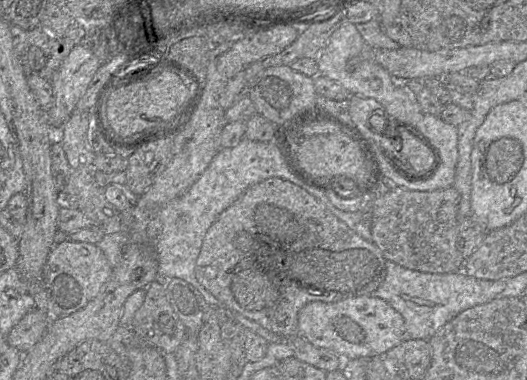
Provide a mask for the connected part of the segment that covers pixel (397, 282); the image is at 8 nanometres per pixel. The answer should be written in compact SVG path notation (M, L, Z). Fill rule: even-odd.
M386 262L386 275L372 294L386 301L404 319L408 338L429 340L443 325L462 311L489 302L478 280L461 271L425 273Z

